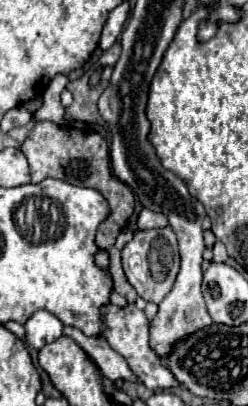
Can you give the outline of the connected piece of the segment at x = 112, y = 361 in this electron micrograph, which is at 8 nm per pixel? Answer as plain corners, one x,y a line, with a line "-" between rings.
70,326
64,328
64,336
72,338
86,354
90,354
90,356
96,360
96,364
98,364
98,368
102,370
102,374
104,374
106,378
110,378
112,382
114,382
114,380
138,382
136,374
132,374
132,370
128,368
128,362
126,362
118,352
114,352
114,350
108,346
108,342
102,340
100,336
90,338
90,336
84,336
80,330
70,328

